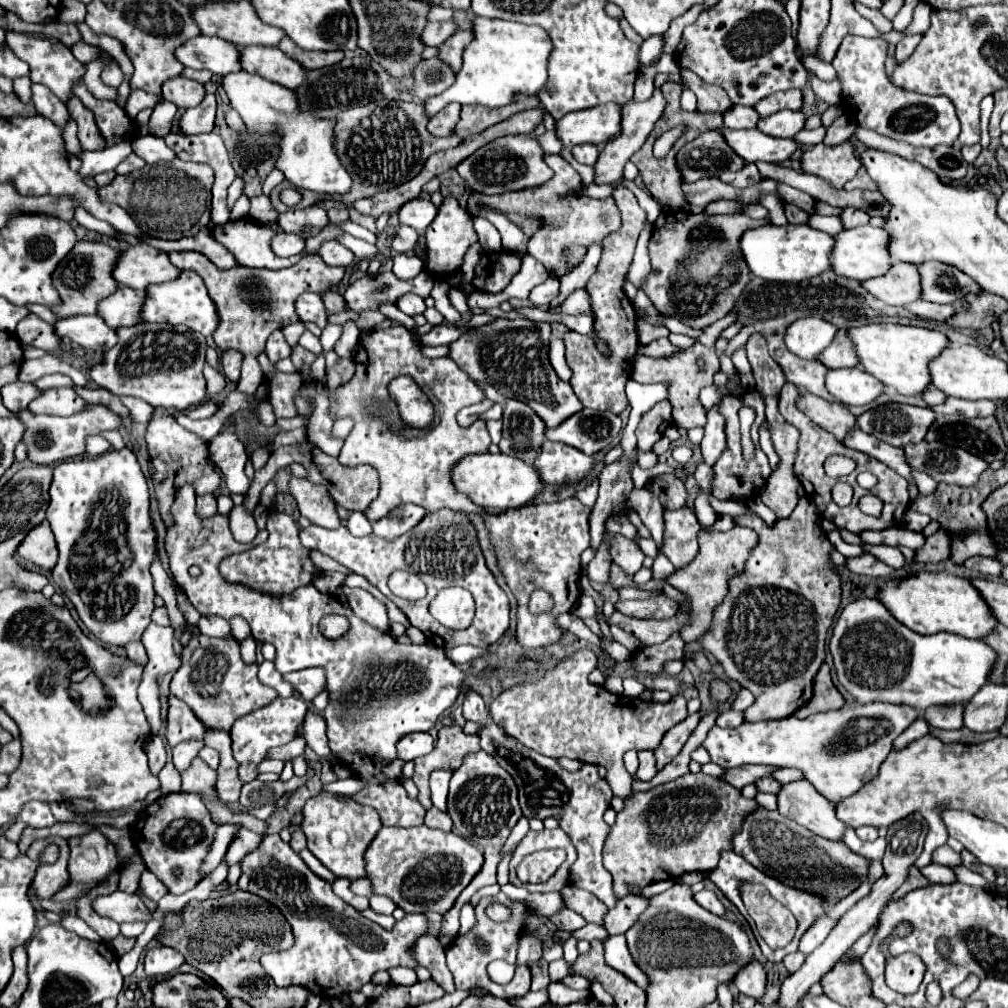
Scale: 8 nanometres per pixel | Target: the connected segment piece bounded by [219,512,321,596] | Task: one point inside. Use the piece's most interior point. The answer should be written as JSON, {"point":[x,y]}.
{"point":[276,567]}

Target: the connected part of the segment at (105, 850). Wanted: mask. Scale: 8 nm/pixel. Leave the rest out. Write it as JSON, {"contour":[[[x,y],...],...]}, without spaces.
{"contour":[[[99,830],[71,838],[69,846],[71,846],[69,858],[71,884],[53,896],[53,900],[57,902],[81,896],[85,888],[97,886],[97,882],[105,880],[111,872],[119,870],[117,848]]]}

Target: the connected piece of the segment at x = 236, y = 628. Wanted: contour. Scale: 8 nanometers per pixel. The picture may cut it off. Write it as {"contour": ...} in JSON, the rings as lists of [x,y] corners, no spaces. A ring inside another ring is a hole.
{"contour":[[[233,617],[230,620],[231,630],[237,640],[245,640],[245,638],[251,638],[251,630],[248,623],[241,617]]]}

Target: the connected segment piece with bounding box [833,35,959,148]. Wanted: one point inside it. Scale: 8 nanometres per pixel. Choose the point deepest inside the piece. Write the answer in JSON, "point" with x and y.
{"point":[875,103]}

